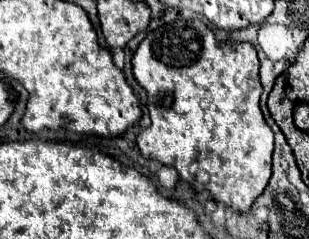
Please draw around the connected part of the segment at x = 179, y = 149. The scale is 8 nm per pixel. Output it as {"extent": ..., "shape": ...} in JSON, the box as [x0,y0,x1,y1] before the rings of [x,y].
{"extent":[132,21,274,213],"shape":[[[174,21],[146,35],[132,57],[134,77],[148,91],[150,127],[138,135],[144,157],[158,159],[162,165],[176,167],[178,175],[196,191],[208,189],[212,199],[240,213],[248,211],[256,197],[266,189],[272,173],[274,133],[260,111],[260,77],[256,47],[248,42],[224,43],[200,21]]]}

